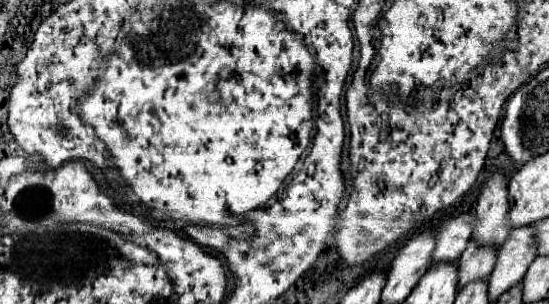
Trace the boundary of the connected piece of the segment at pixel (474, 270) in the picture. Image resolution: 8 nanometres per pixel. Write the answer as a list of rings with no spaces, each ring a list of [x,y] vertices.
[[[469,240],[467,250],[461,254],[457,266],[459,266],[459,286],[465,286],[473,280],[487,278],[491,274],[491,266],[495,266],[495,254],[497,250],[483,250],[479,242]]]

